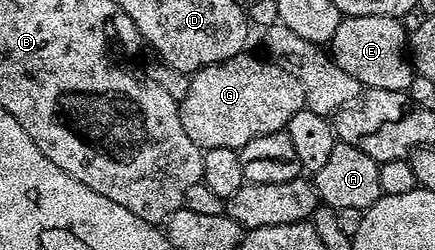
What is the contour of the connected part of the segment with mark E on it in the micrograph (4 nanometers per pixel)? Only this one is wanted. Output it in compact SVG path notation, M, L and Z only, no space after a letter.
M347 16L339 22L331 41L333 60L351 78L355 78L366 89L395 90L404 92L410 86L415 69L407 55L407 33L405 25L395 16Z

